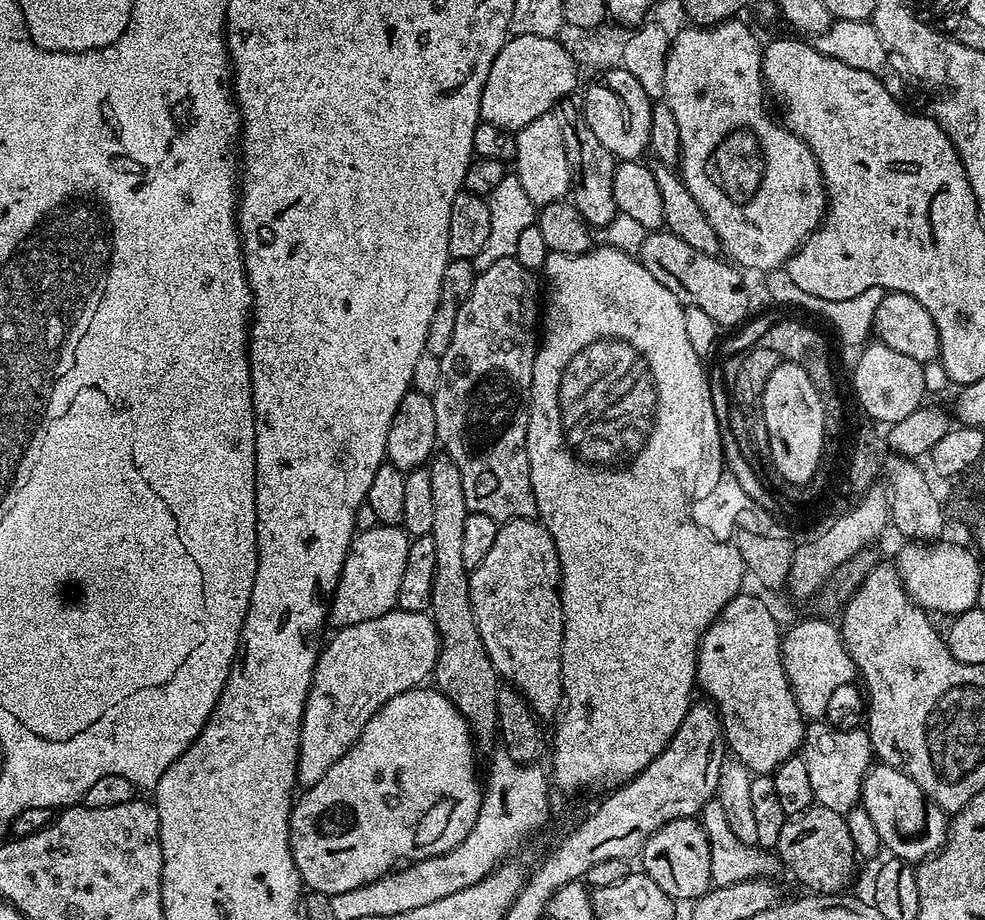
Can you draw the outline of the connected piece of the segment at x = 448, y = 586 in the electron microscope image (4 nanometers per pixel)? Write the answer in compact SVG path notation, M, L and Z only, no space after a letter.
M447 454L437 455L427 469L434 501L434 526L430 533L434 538L434 590L430 615L440 636L434 684L467 718L475 743L481 749L491 749L492 739L496 740L498 736L498 694L502 684L474 622L474 610L468 593L470 569L466 562L462 562L462 530L469 514L466 490L462 490L462 474L458 474L458 466Z

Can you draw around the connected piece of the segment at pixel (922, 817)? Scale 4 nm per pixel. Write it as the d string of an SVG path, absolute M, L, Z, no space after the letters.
M873 763L865 775L864 783L860 788L860 799L866 814L870 814L870 822L874 822L874 830L878 830L878 838L885 849L888 848L897 860L909 862L923 862L929 856L936 855L944 846L950 831L950 820L944 809L930 803L928 795L902 770L898 770L889 764Z

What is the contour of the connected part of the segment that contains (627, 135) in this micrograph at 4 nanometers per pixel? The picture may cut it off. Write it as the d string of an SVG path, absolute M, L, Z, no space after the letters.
M619 66L608 71L601 71L600 84L592 84L584 92L582 111L590 130L598 137L598 142L610 150L610 154L621 160L639 160L650 148L650 114L654 103L653 97L642 90L638 78Z

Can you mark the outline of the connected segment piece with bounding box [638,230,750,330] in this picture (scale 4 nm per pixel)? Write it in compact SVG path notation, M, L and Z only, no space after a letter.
M652 230L645 236L648 237L641 242L638 251L640 263L654 274L654 278L658 278L658 282L662 282L662 286L666 286L666 290L670 290L670 294L678 297L681 304L710 314L710 318L714 318L714 322L724 330L735 329L749 319L748 292L744 289L739 267L720 256L702 254L694 250L694 246L686 246L682 238L667 230Z

